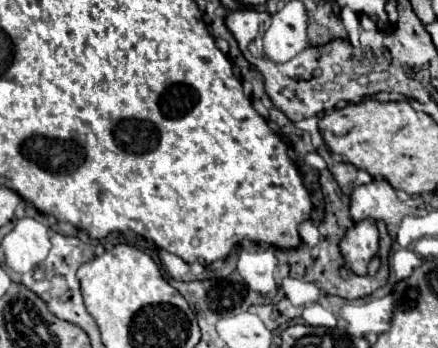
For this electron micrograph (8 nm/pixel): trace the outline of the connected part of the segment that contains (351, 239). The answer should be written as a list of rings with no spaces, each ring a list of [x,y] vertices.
[[[361,220],[353,228],[347,230],[345,238],[341,240],[341,252],[349,264],[349,268],[365,276],[367,264],[377,256],[379,252],[379,230],[373,220]]]

